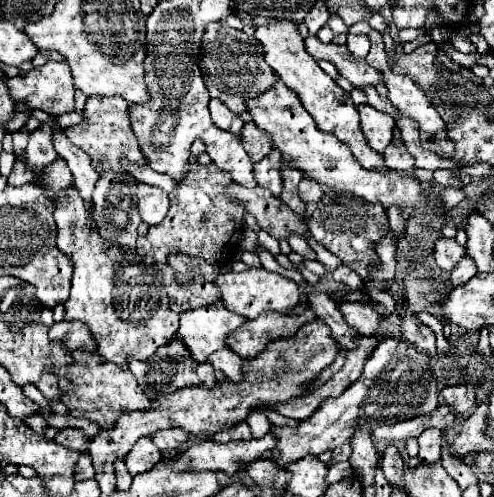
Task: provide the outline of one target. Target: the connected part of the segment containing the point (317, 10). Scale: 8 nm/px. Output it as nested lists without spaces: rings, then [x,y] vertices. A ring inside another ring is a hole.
[[[317,1],[311,9],[311,13],[307,13],[305,17],[305,25],[309,29],[309,35],[317,35],[319,29],[329,21],[329,13],[327,13],[327,7],[323,5],[323,1]]]

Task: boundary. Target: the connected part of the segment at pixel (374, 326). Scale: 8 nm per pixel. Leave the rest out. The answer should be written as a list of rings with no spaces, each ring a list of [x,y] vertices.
[[[341,303],[339,305],[343,319],[355,329],[359,335],[375,335],[379,329],[379,315],[373,305],[363,303]]]

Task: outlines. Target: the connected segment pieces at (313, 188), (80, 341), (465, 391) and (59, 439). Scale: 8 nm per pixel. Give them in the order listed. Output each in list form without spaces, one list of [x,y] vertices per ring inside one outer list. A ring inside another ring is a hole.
[[[303,177],[299,183],[299,199],[303,203],[317,203],[323,197],[323,189],[317,181],[311,181],[309,177]]]
[[[81,321],[55,323],[49,329],[49,333],[51,333],[51,339],[63,341],[71,351],[77,351],[77,349],[95,351],[97,349],[97,343],[95,343],[95,337],[91,335],[91,329],[81,325]]]
[[[461,383],[461,385],[453,385],[453,387],[445,387],[441,391],[441,397],[447,401],[447,405],[457,409],[457,413],[471,411],[477,405],[473,383]]]
[[[61,429],[61,431],[55,435],[55,443],[65,445],[65,447],[69,447],[69,449],[73,449],[73,451],[79,451],[79,453],[83,453],[83,451],[87,449],[87,443],[89,443],[89,441],[91,441],[91,439],[85,437],[85,433],[83,433],[81,429]]]

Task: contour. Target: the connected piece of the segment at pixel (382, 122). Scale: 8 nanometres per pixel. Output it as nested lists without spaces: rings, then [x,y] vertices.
[[[365,103],[359,105],[357,111],[361,115],[361,131],[363,131],[369,147],[382,154],[393,139],[393,127],[395,127],[393,117],[387,113],[381,113]]]

